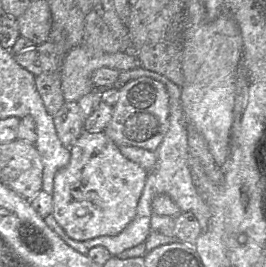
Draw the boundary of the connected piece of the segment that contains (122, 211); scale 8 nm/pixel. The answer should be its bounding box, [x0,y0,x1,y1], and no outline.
[51,131,148,241]

